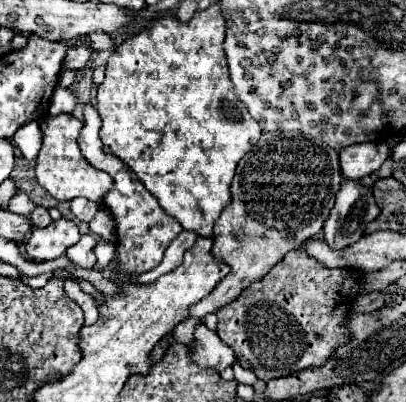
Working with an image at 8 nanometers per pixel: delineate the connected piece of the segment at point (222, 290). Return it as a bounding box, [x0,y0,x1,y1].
[190,132,340,318]

